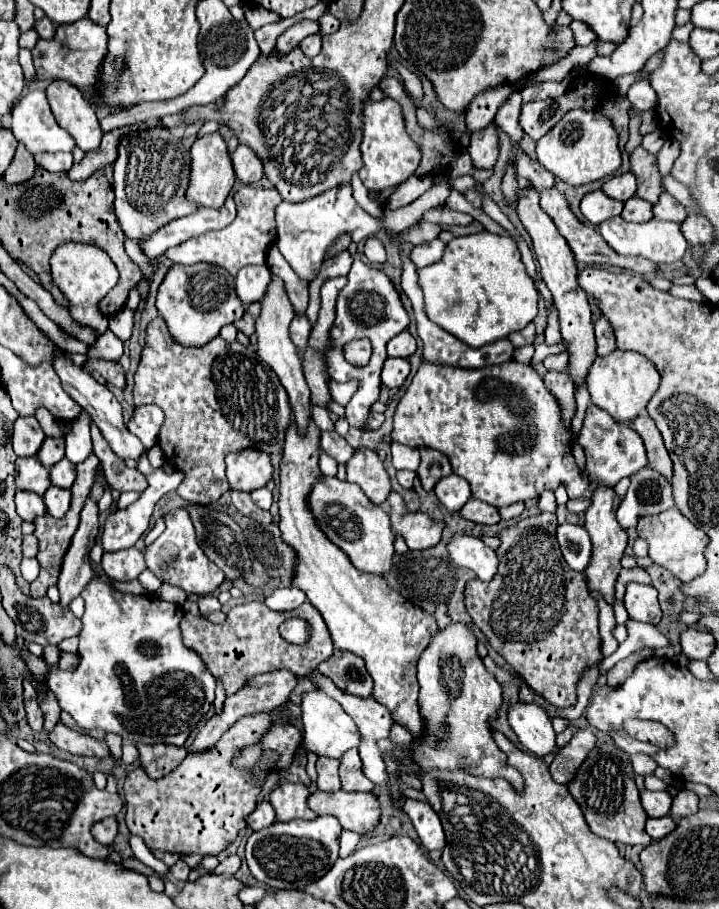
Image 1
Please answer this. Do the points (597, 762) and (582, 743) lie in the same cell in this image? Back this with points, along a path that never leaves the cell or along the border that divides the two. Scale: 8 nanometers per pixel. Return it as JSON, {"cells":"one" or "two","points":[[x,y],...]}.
{"cells":"two","points":[[567,785],[576,777],[577,770],[580,769],[583,762],[588,758],[588,753],[596,746],[596,735]]}

